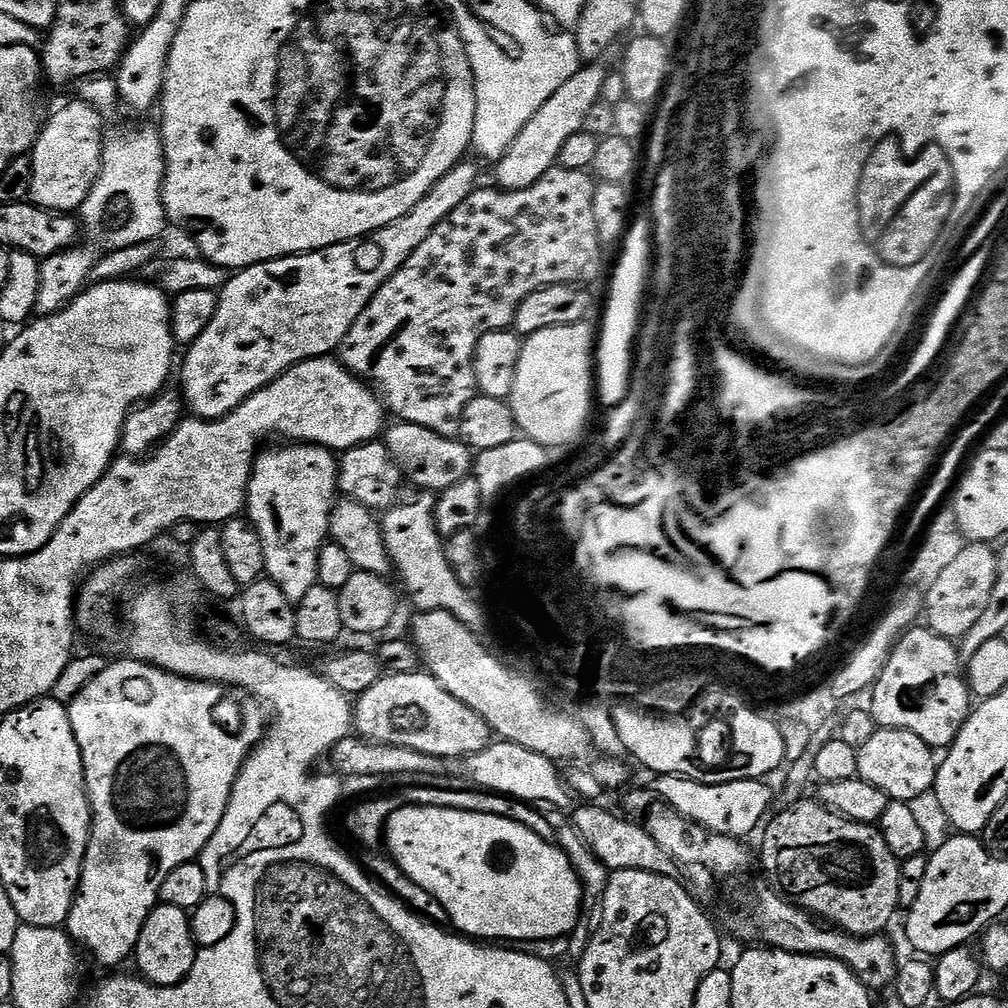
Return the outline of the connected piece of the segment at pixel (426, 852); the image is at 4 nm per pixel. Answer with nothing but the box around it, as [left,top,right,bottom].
[386,803,585,942]

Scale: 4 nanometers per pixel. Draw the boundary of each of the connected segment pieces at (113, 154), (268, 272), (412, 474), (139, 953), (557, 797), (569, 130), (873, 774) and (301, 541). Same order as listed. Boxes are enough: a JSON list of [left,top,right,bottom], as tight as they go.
[[37,127,169,317],[179,162,481,420],[382,422,474,494],[134,903,198,988],[460,740,573,808],[495,62,609,191],[858,728,938,802],[246,442,340,606]]

